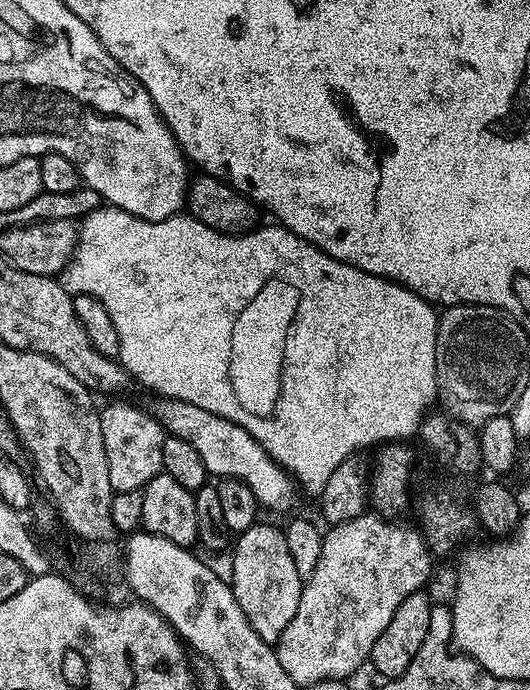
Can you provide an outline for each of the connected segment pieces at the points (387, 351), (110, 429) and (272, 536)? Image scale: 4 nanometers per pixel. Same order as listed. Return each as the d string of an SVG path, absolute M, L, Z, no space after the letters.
M111 206L105 207L103 212L104 264L73 263L64 269L62 283L69 292L77 296L93 296L98 298L98 302L102 302L102 306L106 306L106 314L110 314L110 318L114 321L114 328L118 330L118 346L120 347L118 359L120 363L124 365L124 368L127 369L129 375L135 381L137 379L140 383L145 384L150 391L157 392L157 397L191 402L193 406L202 406L202 410L210 410L210 414L218 414L222 418L242 426L242 430L246 430L246 434L253 436L262 446L262 450L266 450L266 454L270 454L270 458L274 458L280 463L288 471L288 475L296 481L297 485L303 491L305 488L312 495L312 498L319 497L322 486L326 486L326 482L330 479L330 474L334 474L334 470L338 470L338 466L342 466L344 460L355 457L359 448L368 448L371 444L380 446L385 442L400 442L405 439L403 436L415 437L419 433L420 423L422 423L425 416L429 415L431 408L428 407L431 406L432 400L434 404L438 396L436 391L436 321L438 312L433 305L429 304L427 300L423 300L419 294L411 292L409 288L405 288L402 284L396 284L392 280L383 280L381 276L363 272L354 266L344 264L341 260L335 260L333 256L326 255L320 248L316 248L313 244L306 242L298 234L294 234L289 228L283 226L275 226L276 228L263 228L263 226L260 226L253 231L245 232L242 236L229 236L226 232L219 232L202 222L198 222L190 214L177 214L165 220L143 220L134 214Z
M108 404L100 408L100 421L113 493L142 490L152 479L161 475L162 446L166 433L151 411L143 412L132 404Z
M257 522L235 537L232 552L232 593L246 614L246 622L254 626L254 634L266 643L275 645L282 630L290 626L290 618L298 610L302 578L290 558L290 549L286 547L283 531L272 524Z

